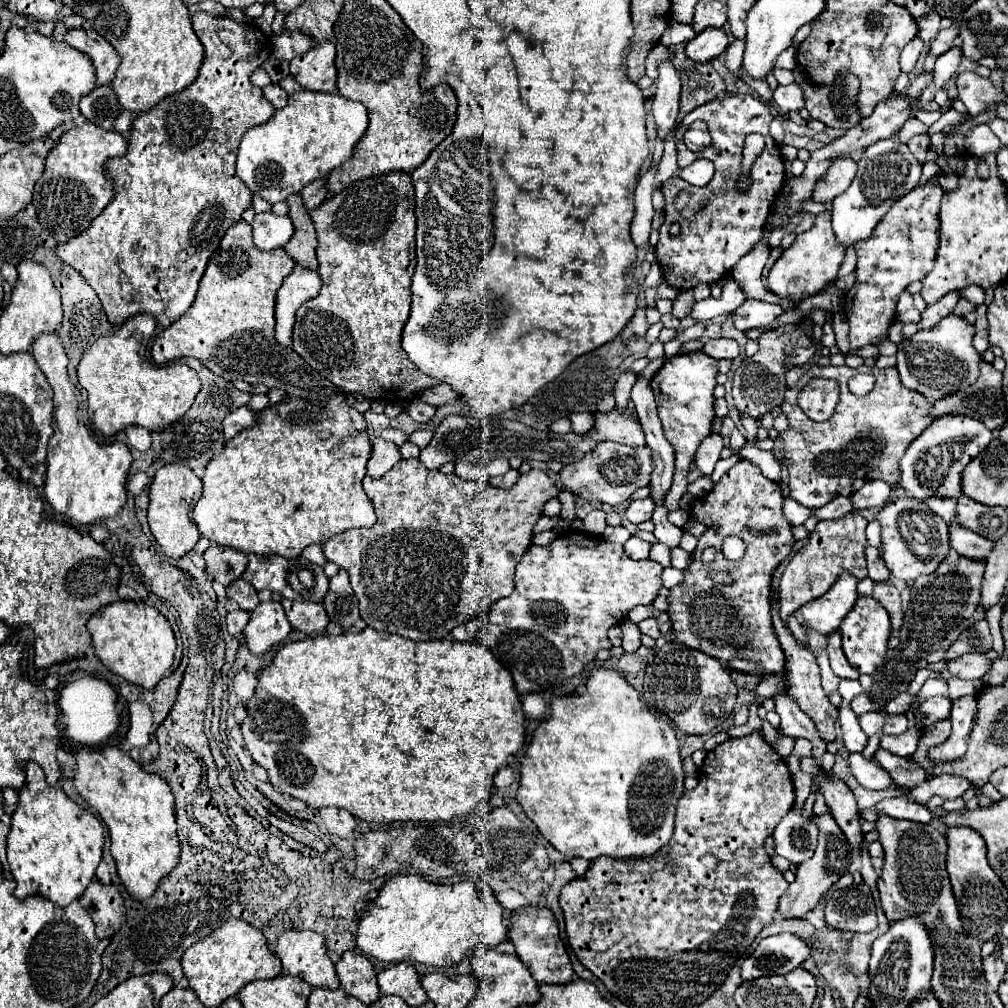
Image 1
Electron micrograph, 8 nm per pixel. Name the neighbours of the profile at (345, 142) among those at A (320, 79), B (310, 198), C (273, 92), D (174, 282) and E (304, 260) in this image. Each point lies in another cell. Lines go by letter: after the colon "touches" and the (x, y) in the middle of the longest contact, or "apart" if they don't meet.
A: touches (319, 91)
B: touches (311, 182)
C: touches (284, 105)
D: touches (237, 152)
E: touches (291, 194)

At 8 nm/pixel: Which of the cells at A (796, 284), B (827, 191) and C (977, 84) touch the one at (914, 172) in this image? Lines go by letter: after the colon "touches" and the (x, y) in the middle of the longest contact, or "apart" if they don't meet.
A: touches (834, 230)
B: touches (848, 187)
C: apart

